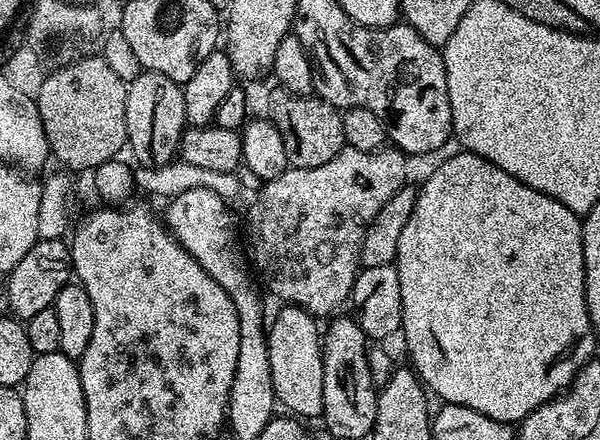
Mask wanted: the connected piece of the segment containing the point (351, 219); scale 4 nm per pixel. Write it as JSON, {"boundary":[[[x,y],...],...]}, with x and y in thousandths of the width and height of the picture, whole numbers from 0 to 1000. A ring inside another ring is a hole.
{"boundary":[[[573,332],[562,359],[548,359],[542,377],[482,377],[462,405],[443,411],[412,482],[412,536],[408,527],[415,591],[435,645],[438,634],[437,652],[445,652],[473,693],[492,693],[527,723],[563,711],[570,702],[565,698],[583,684],[588,641],[602,607],[602,550],[613,514],[622,495],[628,495],[628,477],[635,477],[635,468],[642,468],[642,459],[648,459],[648,450],[680,416],[678,370],[678,348],[657,332],[640,332],[625,345]]]}

